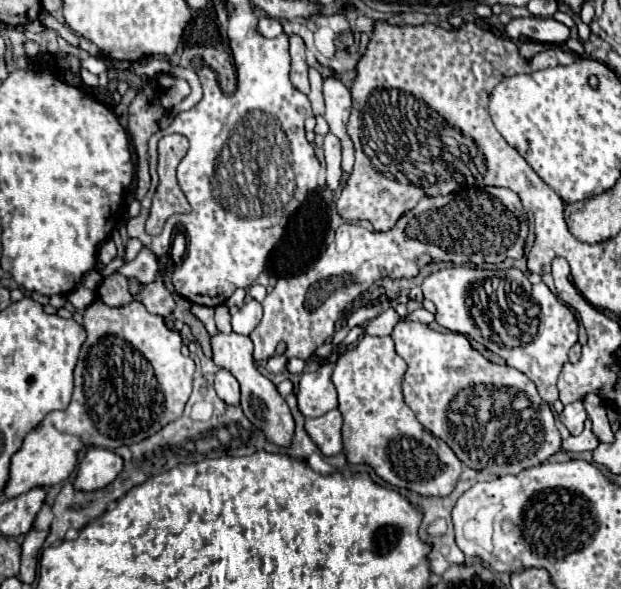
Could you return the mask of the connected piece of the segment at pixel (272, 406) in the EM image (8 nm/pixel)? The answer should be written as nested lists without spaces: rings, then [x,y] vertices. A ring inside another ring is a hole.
[[[217,333],[215,337],[211,337],[211,347],[213,347],[215,365],[229,369],[237,377],[237,381],[241,383],[241,407],[243,407],[245,417],[253,425],[261,427],[271,443],[289,445],[291,437],[293,437],[293,429],[295,429],[291,411],[289,411],[285,399],[281,397],[281,393],[277,391],[277,387],[257,371],[257,367],[253,363],[253,343],[251,343],[251,339],[245,337],[245,335],[239,335],[239,333],[229,333],[229,335]]]

